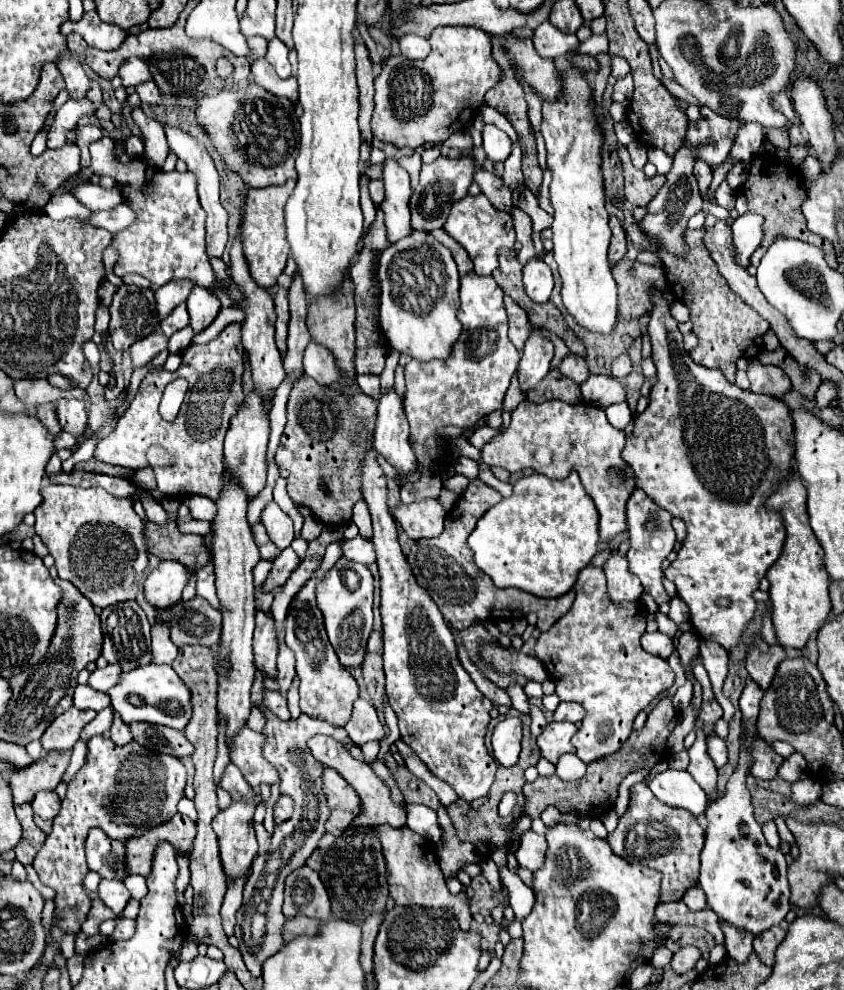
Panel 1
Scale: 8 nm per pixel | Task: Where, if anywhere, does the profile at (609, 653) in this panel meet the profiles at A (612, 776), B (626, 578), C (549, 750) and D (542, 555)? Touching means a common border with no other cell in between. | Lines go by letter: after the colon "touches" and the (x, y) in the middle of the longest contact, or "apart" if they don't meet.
A: touches (612, 752)
B: touches (609, 595)
C: touches (571, 739)
D: touches (578, 574)

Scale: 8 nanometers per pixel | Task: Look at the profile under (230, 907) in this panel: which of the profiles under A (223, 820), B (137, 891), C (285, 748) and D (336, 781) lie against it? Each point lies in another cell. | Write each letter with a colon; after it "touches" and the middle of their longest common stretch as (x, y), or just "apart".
A: touches (237, 879)
B: apart
C: touches (239, 907)
D: apart

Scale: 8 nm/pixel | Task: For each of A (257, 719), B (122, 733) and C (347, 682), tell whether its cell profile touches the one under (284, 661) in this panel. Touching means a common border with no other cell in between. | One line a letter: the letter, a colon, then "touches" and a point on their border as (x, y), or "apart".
A: apart
B: apart
C: touches (294, 656)

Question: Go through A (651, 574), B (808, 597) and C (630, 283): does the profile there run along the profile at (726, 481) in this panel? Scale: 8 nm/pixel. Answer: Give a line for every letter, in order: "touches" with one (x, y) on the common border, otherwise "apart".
A: touches (654, 502)
B: touches (782, 521)
C: touches (652, 298)

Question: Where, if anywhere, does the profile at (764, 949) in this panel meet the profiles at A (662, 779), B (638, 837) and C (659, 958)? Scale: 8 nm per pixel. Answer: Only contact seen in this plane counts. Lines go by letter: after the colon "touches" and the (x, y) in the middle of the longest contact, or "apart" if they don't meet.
A: apart
B: apart
C: apart

